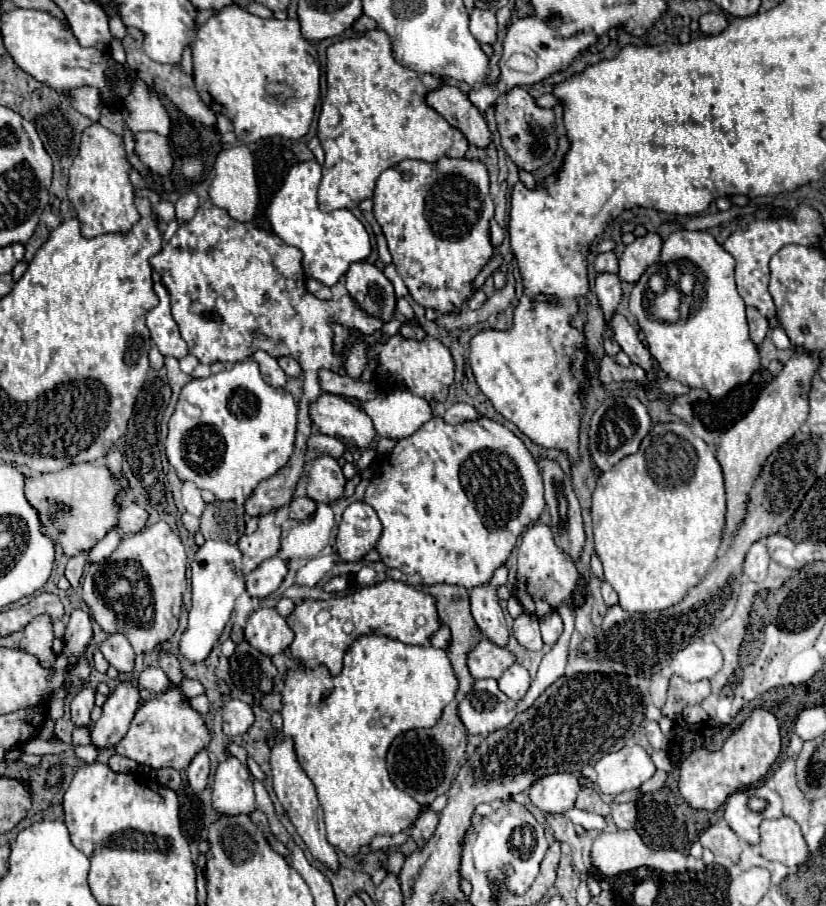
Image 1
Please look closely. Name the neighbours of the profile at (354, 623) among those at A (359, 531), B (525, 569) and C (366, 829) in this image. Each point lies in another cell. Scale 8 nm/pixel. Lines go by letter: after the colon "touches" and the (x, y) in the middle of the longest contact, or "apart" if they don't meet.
A: apart
B: apart
C: touches (353, 641)

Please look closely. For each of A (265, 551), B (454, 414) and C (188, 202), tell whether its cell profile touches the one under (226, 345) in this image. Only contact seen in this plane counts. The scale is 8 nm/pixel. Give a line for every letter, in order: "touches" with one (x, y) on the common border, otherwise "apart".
A: touches (266, 513)
B: apart
C: touches (192, 218)

